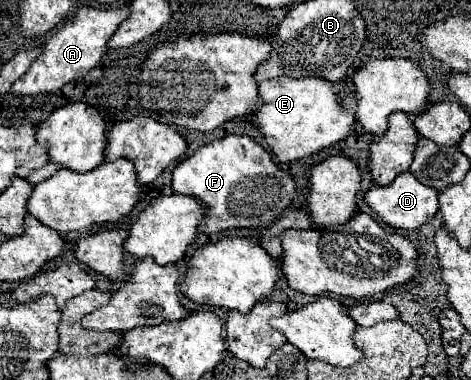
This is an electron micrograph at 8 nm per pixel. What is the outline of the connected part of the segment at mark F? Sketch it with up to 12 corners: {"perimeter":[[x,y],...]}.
{"perimeter":[[229,134],[173,170],[201,232],[257,228],[295,200],[291,174]]}

